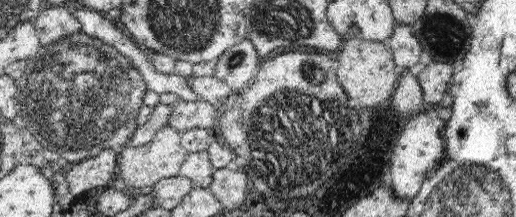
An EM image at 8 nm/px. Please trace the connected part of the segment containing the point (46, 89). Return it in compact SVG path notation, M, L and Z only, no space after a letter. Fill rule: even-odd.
M81 31L42 45L33 61L35 66L31 67L24 85L19 86L21 115L43 147L59 153L73 165L107 151L107 147L119 147L119 143L123 143L123 127L128 127L132 111L139 103L144 103L143 91L147 91L143 74L135 71L131 60L111 45Z

